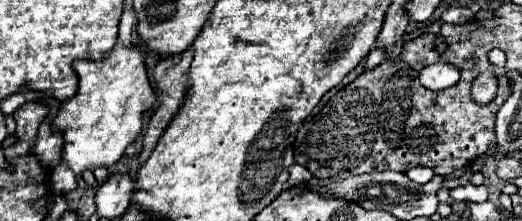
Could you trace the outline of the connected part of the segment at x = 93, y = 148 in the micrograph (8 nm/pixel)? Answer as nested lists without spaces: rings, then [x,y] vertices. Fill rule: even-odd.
[[[122,41],[114,45],[104,61],[74,61],[74,71],[78,73],[78,91],[76,95],[60,107],[60,113],[52,121],[52,129],[58,129],[64,137],[62,161],[80,177],[86,169],[94,171],[96,167],[112,167],[124,155],[126,147],[136,141],[142,129],[142,113],[152,107],[156,101],[150,81],[146,77],[144,57],[136,47],[124,47]]]

